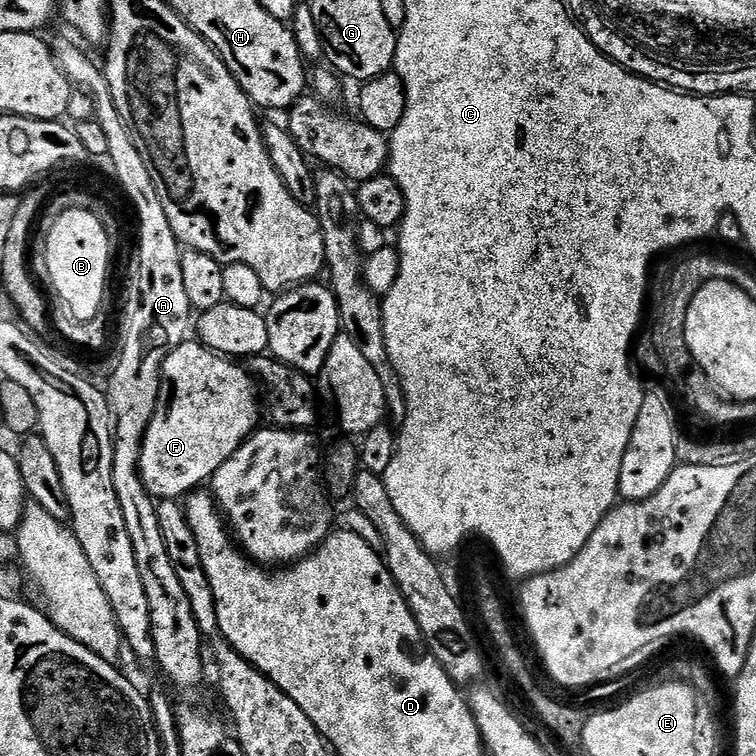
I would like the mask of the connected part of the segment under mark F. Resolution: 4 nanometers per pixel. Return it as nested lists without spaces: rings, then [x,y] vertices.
[[[196,342],[179,344],[166,358],[164,389],[140,455],[140,477],[153,498],[175,500],[197,491],[257,431],[257,389],[253,377],[236,364]]]

